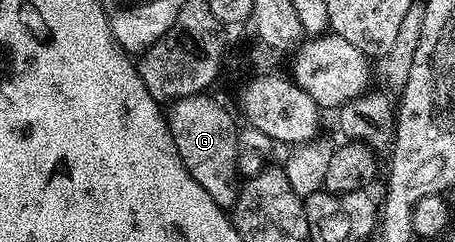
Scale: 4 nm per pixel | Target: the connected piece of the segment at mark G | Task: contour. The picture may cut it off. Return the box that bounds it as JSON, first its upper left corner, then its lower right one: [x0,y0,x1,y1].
[168,93,239,209]

